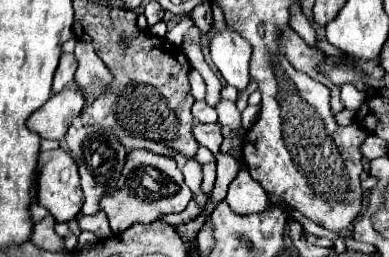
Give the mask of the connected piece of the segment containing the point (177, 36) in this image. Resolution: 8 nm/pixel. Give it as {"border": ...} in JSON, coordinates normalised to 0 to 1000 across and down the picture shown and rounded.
{"border":[[[486,66],[486,74],[476,74],[476,82],[465,82],[465,89],[455,89],[455,97],[429,128],[429,160],[450,167],[450,175],[465,175],[465,167],[470,167],[470,128],[476,128],[491,97],[496,97],[491,66]]]}

